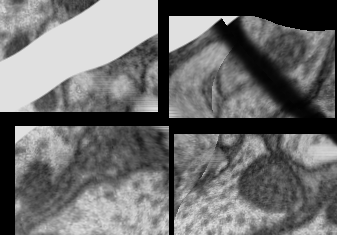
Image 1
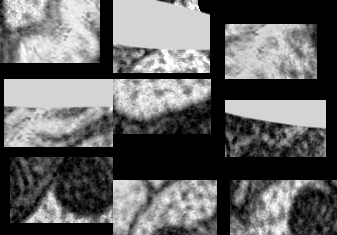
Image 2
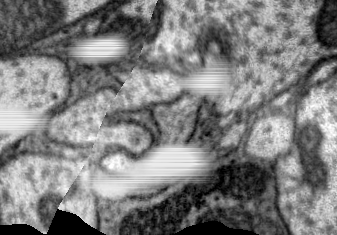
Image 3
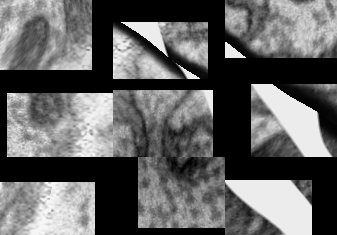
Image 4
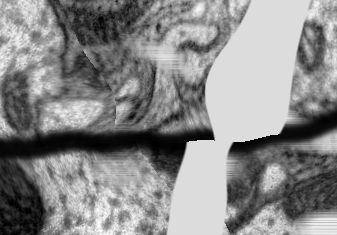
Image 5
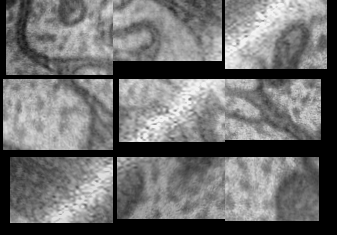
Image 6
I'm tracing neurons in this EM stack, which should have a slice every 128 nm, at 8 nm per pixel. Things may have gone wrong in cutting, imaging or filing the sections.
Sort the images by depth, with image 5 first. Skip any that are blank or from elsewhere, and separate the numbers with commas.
5, 3, 2, 6, 4, 1

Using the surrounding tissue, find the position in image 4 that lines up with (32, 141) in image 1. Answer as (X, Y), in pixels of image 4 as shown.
(11, 134)

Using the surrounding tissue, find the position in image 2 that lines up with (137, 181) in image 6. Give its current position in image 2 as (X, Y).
(296, 222)

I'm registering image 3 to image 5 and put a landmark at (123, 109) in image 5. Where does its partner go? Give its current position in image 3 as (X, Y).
(221, 112)

